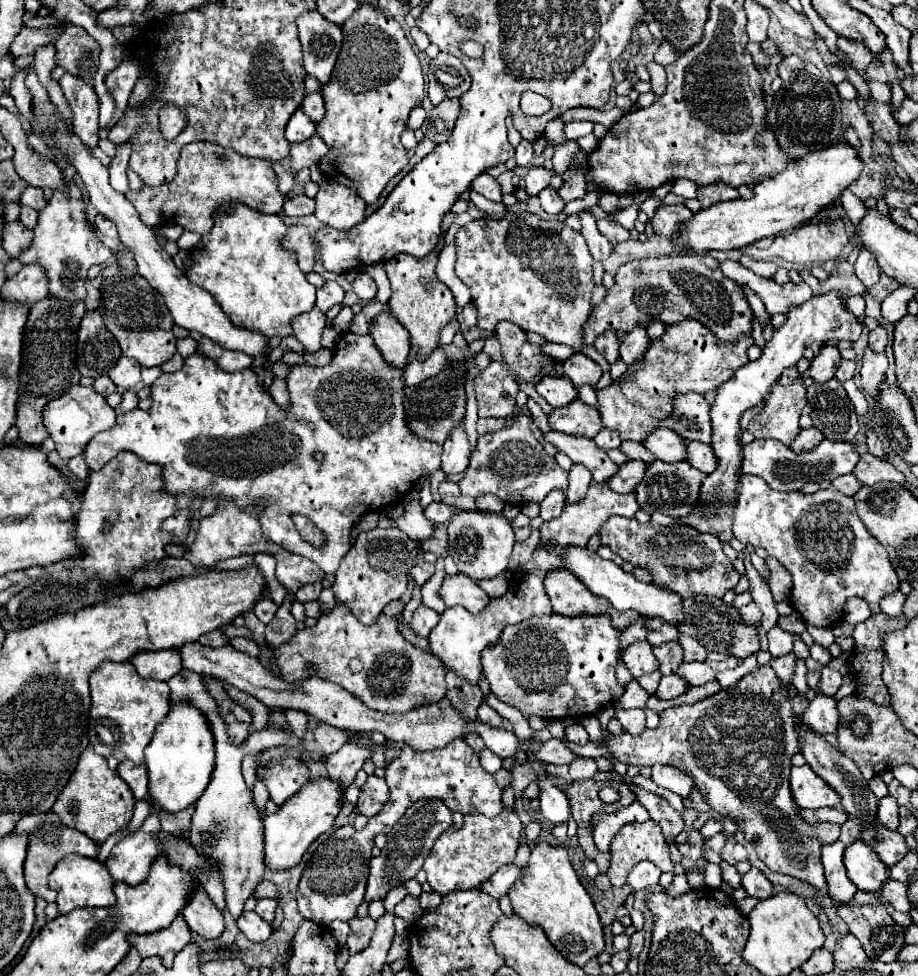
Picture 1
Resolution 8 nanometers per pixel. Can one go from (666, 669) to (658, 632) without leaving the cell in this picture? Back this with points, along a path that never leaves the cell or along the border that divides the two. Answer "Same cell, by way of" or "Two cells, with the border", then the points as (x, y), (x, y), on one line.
Two cells, with the border (653, 646), (678, 642)

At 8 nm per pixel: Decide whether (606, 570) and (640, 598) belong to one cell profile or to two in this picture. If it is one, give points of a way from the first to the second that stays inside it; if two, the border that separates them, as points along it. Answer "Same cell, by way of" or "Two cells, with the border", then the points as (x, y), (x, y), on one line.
Same cell, by way of (626, 579)

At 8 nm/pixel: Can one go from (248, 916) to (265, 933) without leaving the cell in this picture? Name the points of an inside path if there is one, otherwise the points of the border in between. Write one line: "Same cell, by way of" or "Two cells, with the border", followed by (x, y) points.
Same cell, by way of (259, 933)

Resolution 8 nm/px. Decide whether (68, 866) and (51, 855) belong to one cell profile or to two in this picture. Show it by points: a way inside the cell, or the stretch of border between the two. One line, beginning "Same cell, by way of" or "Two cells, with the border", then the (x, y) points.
Two cells, with the border (56, 902), (57, 892), (48, 886), (48, 876), (55, 869), (57, 863), (63, 857), (72, 854), (84, 855), (91, 859), (97, 858)

